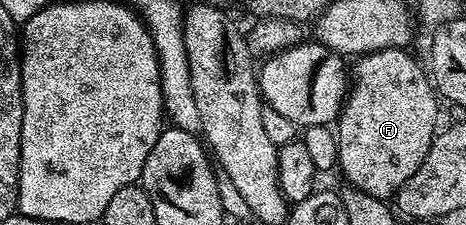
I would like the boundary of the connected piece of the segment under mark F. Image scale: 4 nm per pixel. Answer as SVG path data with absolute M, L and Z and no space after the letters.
M386 48L380 52L368 52L366 56L360 56L354 61L353 67L349 72L349 91L347 99L343 101L343 111L339 114L337 121L337 168L343 171L343 176L350 187L361 190L365 194L371 194L378 200L387 200L394 197L400 188L405 186L405 182L409 182L409 178L413 178L413 174L417 174L417 170L421 166L421 162L425 162L425 154L429 154L429 146L435 141L439 124L439 104L440 97L437 95L432 77L410 56L407 48Z

